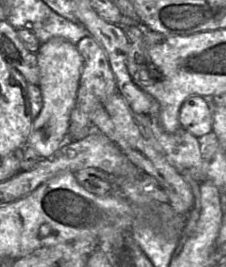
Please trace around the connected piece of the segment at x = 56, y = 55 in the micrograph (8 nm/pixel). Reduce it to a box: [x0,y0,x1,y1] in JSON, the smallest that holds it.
[26,37,83,158]

